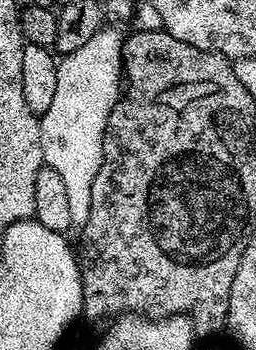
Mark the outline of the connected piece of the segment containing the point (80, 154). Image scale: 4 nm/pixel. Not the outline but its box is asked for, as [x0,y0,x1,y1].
[39,26,124,226]

